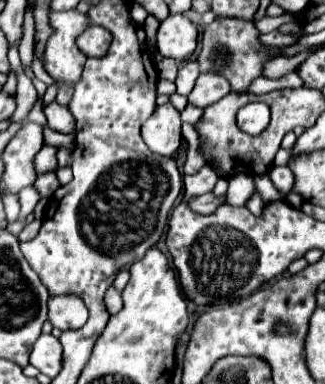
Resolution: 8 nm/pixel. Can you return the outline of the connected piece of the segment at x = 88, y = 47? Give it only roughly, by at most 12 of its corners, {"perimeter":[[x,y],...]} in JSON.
{"perimeter":[[90,25],[78,37],[88,57],[102,57],[112,41],[110,31]]}

